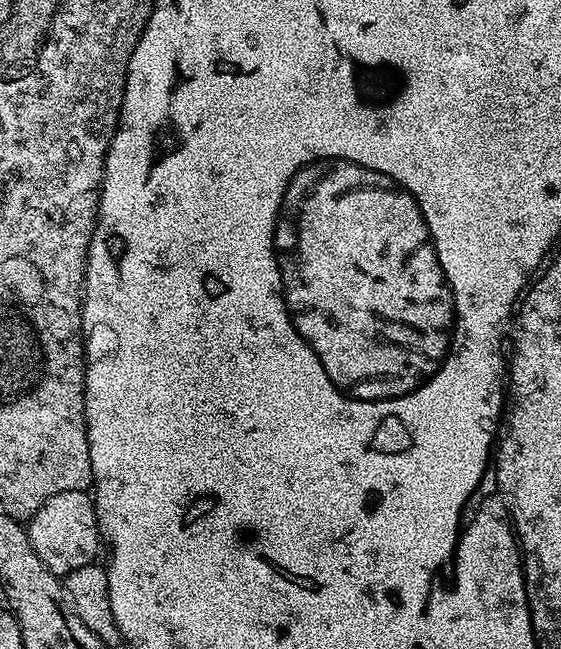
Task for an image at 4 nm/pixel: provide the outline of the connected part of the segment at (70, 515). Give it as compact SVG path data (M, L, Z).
M62 490L62 494L46 498L46 502L42 502L40 509L27 521L26 531L34 554L42 558L42 566L61 578L81 566L97 563L99 556L96 555L102 552L96 502L85 490Z

